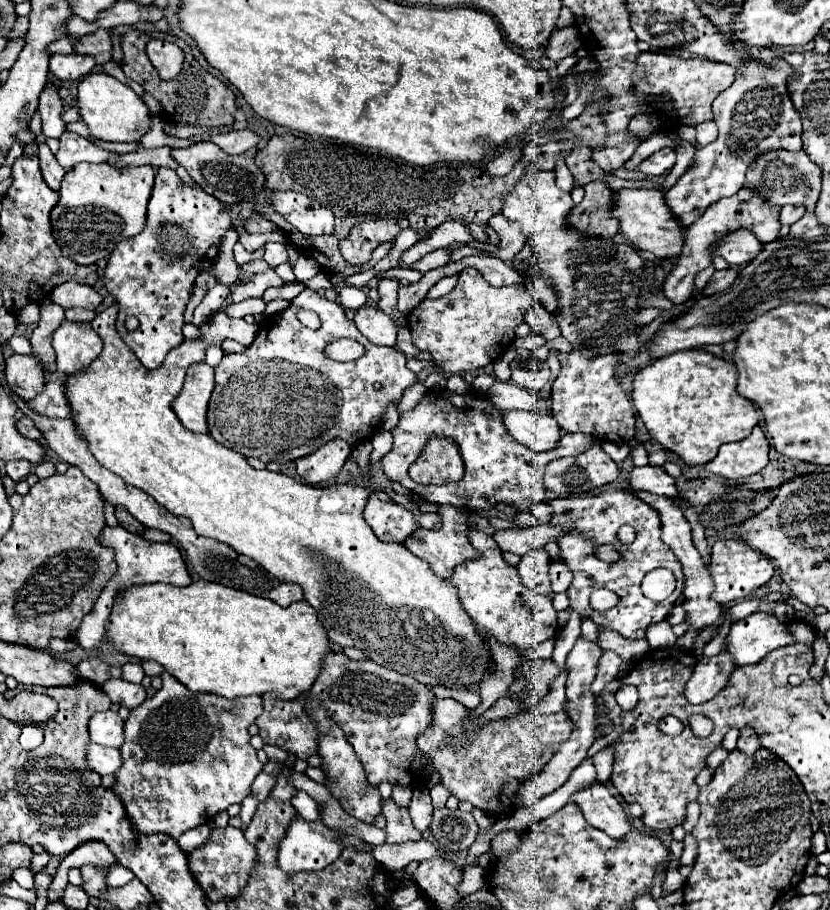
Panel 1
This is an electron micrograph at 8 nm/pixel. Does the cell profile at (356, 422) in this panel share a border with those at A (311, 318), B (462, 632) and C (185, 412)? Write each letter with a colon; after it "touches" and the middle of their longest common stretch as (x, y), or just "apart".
A: touches (307, 326)
B: touches (226, 446)
C: touches (209, 401)

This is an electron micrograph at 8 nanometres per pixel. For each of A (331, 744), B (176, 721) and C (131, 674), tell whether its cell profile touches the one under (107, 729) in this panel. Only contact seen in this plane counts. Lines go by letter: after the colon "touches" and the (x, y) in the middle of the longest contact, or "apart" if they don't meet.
A: apart
B: touches (123, 734)
C: apart

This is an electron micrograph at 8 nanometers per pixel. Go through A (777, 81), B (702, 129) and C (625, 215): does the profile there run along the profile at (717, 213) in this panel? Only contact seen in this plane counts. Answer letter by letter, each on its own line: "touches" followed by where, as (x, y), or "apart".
A: touches (714, 202)
B: apart
C: touches (684, 242)

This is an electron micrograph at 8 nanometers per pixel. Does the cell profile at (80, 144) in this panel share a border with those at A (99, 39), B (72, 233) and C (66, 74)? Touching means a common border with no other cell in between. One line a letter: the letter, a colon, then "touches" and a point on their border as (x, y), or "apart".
A: apart
B: touches (87, 161)
C: apart

